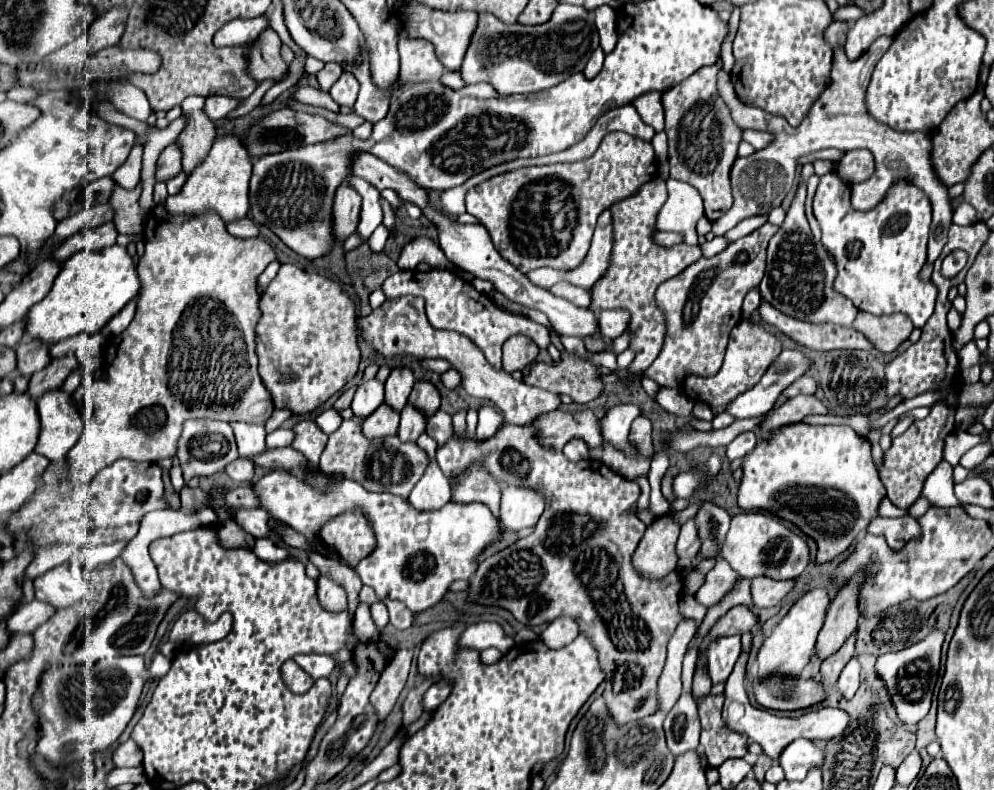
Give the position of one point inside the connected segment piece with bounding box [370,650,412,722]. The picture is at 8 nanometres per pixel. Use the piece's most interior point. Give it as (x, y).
(393, 677)

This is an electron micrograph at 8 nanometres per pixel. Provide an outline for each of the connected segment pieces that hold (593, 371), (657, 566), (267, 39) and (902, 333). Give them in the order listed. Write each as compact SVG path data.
M564 352L562 362L544 364L538 362L524 376L524 382L554 394L568 394L574 402L586 404L602 392L602 382L598 382L598 368L572 354Z
M660 518L646 528L636 554L632 556L632 566L644 578L664 578L676 570L676 540L680 528L670 518Z
M268 26L264 34L260 34L260 38L256 38L248 48L248 76L256 82L266 78L282 78L288 66L280 58L280 46L282 42L278 34L272 30L272 26Z
M858 312L854 328L860 330L880 352L894 352L910 336L914 326L906 314L872 316L868 312Z

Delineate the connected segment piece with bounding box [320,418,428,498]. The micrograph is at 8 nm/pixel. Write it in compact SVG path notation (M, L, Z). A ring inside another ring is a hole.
M352 418L344 420L342 426L334 434L330 434L328 446L320 458L320 468L324 472L342 472L346 478L360 482L370 492L390 492L408 498L410 490L428 468L428 454L414 442L398 442L398 436L368 440L360 432L360 418Z

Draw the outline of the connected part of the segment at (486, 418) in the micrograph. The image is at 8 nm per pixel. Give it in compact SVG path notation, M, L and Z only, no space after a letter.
M482 406L482 408L478 410L476 440L478 440L478 442L484 442L484 440L488 440L490 436L494 436L502 422L504 422L504 418L502 418L502 414L500 414L496 408L492 408L492 406Z

